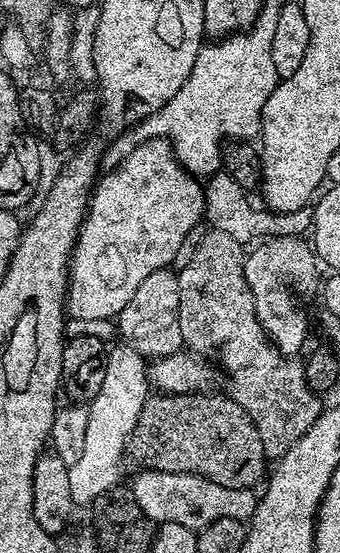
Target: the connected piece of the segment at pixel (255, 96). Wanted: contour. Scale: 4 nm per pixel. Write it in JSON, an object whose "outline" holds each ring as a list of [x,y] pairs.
{"outline":[[[259,21],[250,29],[243,29],[236,34],[208,42],[197,53],[197,61],[190,69],[185,85],[181,85],[181,89],[173,93],[168,103],[140,123],[134,124],[129,133],[120,134],[116,138],[119,140],[108,149],[107,155],[105,151],[108,164],[118,165],[126,155],[133,153],[136,143],[142,143],[145,139],[166,139],[171,144],[176,159],[183,164],[183,168],[196,177],[204,177],[203,175],[211,175],[215,170],[220,170],[223,135],[231,139],[227,141],[247,141],[243,139],[260,134],[263,106],[265,101],[269,101],[269,93],[277,82],[271,56],[271,27],[268,24]]]}

